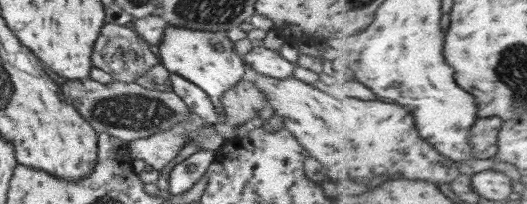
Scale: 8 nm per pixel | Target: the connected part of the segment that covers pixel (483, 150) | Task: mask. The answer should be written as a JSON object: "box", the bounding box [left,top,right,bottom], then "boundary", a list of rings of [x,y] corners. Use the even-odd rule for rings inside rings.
{"box":[470,117,504,158],"boundary":[[[501,117],[479,119],[474,126],[473,134],[470,136],[470,143],[474,146],[474,154],[478,158],[493,157],[497,152],[497,136],[500,135],[504,125]]]}

